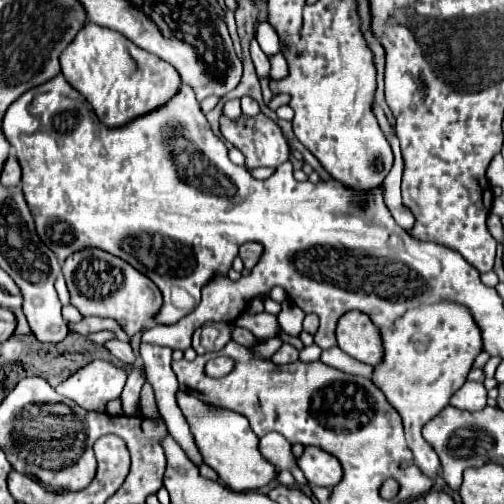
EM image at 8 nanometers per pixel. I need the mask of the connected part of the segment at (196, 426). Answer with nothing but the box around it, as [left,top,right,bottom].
[177,390,277,492]

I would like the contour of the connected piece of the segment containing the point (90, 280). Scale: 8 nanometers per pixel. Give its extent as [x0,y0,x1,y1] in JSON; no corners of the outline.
[65,248,161,338]

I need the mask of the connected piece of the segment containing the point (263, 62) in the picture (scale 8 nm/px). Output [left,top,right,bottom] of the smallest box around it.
[251,46,269,78]

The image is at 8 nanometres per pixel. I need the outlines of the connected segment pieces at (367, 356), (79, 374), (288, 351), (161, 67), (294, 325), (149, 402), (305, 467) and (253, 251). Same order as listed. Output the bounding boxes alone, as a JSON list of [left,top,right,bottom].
[[337,312,385,366],[57,360,127,412],[271,344,299,366],[59,22,181,126],[277,299,305,337],[141,382,159,418],[299,446,343,488],[239,242,263,268]]

